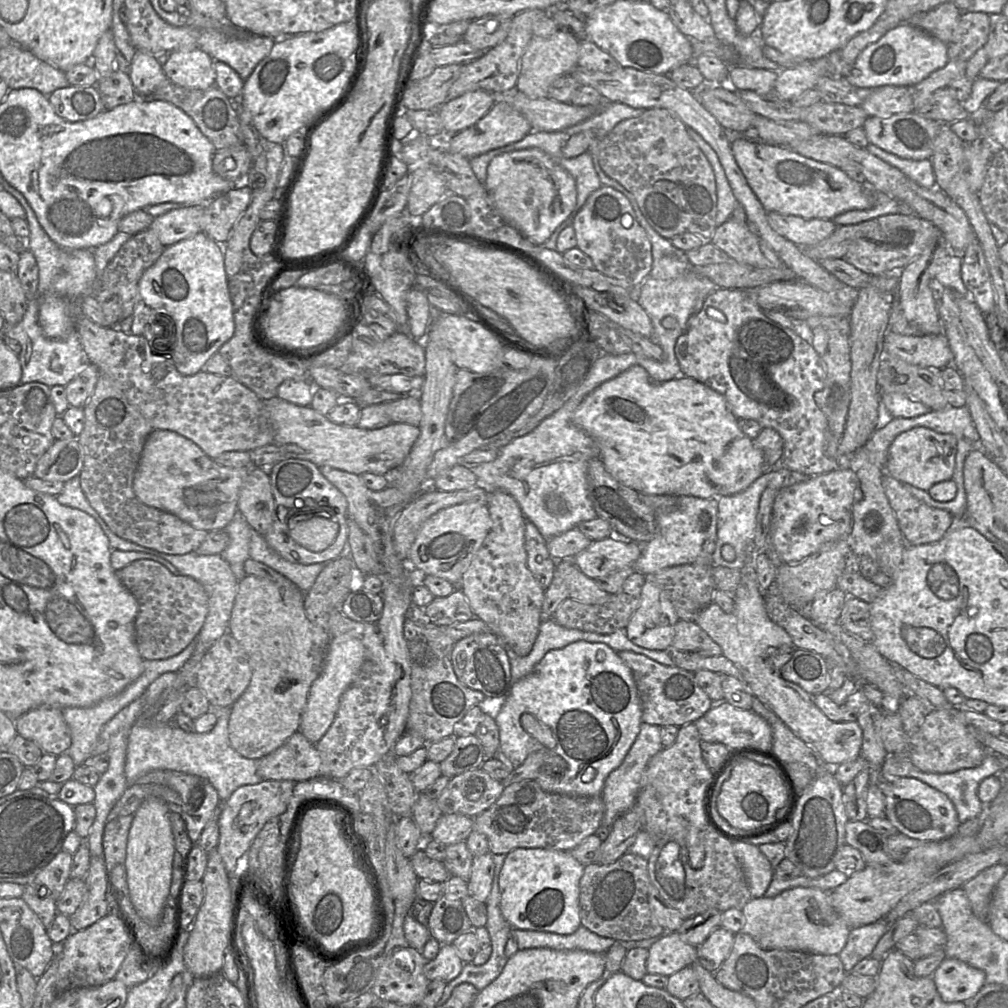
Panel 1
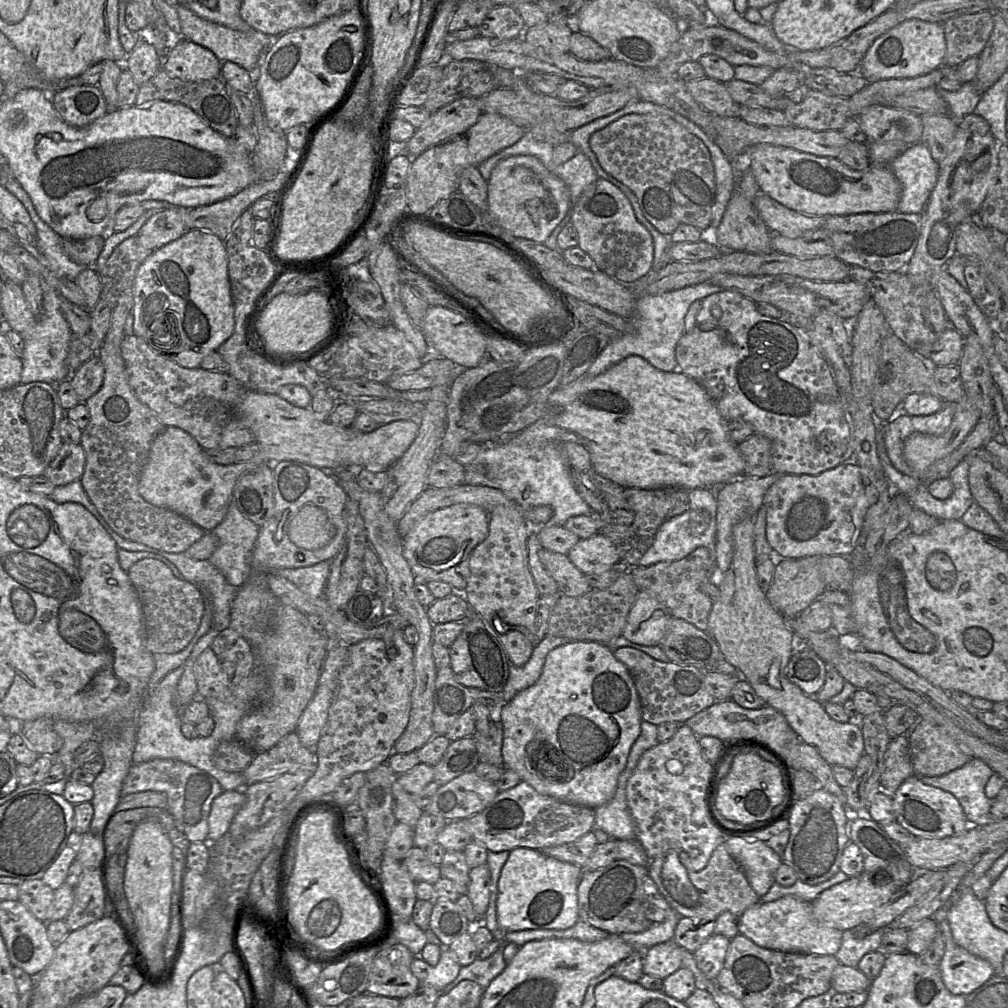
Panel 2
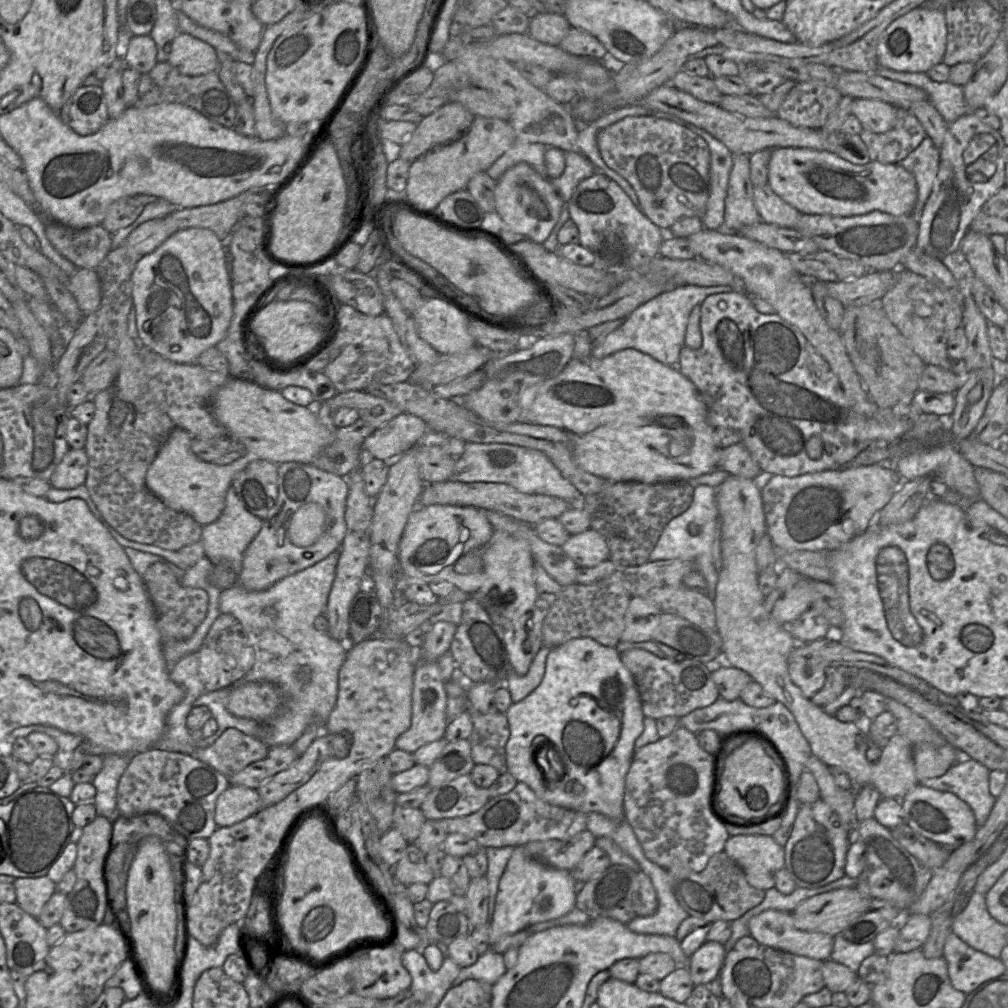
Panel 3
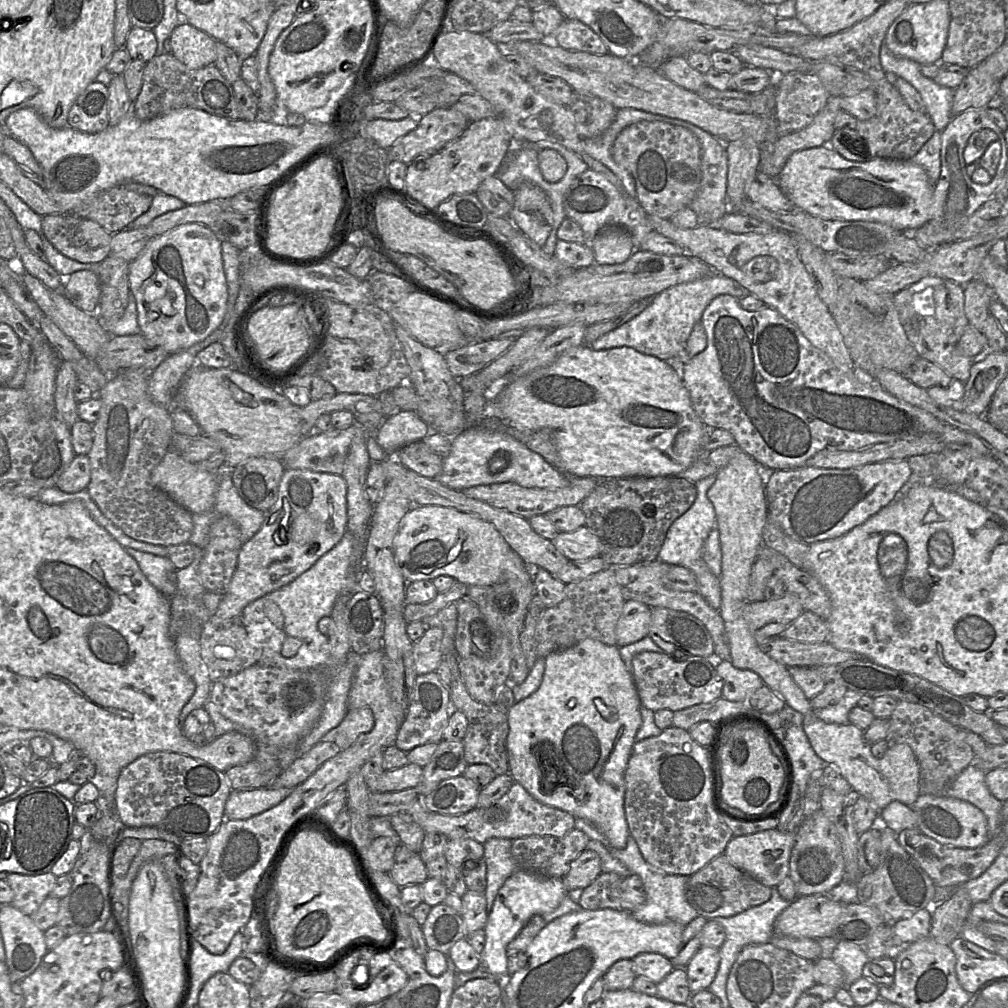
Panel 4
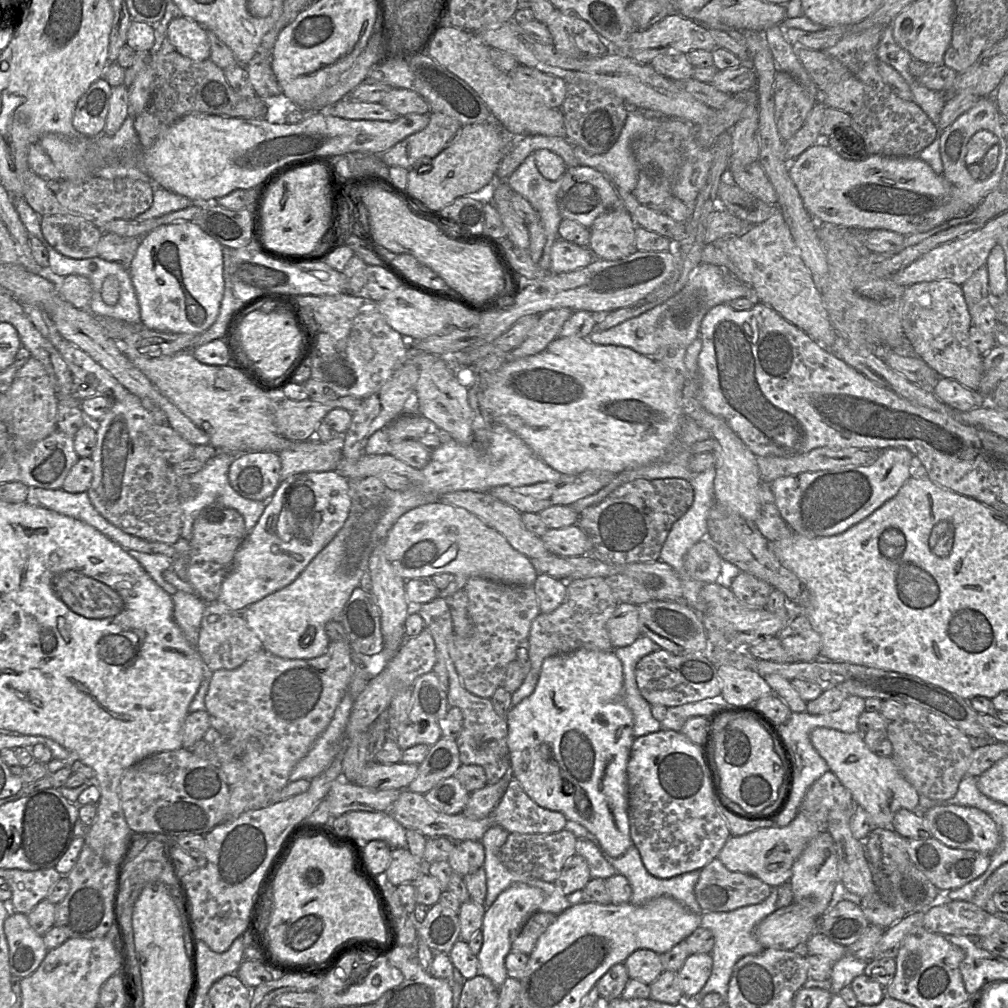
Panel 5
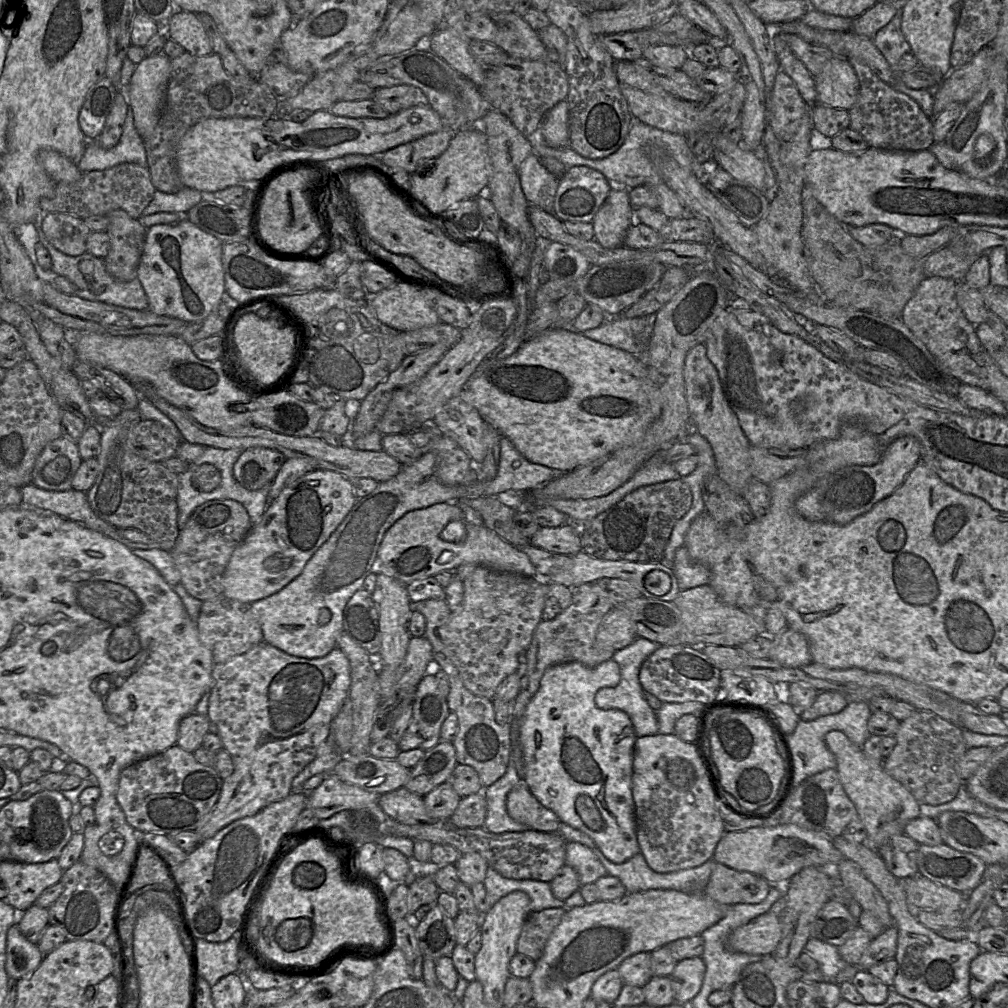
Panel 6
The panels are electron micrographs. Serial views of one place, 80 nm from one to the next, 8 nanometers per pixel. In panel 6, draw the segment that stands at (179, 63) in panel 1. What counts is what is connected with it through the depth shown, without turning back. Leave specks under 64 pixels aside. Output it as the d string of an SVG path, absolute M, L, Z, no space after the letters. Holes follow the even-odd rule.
M182 10L170 17L168 38L192 55L208 56L213 53L205 28L193 12Z

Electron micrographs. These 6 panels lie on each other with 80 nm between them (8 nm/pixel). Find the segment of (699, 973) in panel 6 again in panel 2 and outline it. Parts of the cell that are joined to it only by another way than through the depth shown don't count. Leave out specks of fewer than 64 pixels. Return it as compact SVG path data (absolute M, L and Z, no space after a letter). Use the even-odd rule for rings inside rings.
M720 934L711 935L693 954L698 968L715 980L723 968L730 939Z

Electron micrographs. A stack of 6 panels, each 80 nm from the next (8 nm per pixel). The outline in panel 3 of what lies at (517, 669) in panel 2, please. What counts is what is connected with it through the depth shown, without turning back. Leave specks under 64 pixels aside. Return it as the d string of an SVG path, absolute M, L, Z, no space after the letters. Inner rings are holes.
M542 646L533 658L528 672L523 676L518 675L510 665L510 672L505 679L505 686L510 692L513 703L524 699L541 683L545 673L546 659L551 649Z

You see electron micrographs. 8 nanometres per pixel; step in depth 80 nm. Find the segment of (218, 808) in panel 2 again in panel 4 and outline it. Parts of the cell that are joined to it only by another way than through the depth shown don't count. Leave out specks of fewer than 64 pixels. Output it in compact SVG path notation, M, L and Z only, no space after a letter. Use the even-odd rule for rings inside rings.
M261 787L232 790L225 803L225 820L242 820L260 814L283 801L294 788Z

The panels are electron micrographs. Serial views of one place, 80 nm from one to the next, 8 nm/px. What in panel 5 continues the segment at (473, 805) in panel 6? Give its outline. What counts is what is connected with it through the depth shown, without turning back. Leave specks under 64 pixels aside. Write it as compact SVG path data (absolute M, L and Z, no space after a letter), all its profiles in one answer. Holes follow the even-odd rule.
M506 773L497 783L486 785L480 790L470 793L463 814L471 819L481 819L490 815L503 797L505 790L513 777Z

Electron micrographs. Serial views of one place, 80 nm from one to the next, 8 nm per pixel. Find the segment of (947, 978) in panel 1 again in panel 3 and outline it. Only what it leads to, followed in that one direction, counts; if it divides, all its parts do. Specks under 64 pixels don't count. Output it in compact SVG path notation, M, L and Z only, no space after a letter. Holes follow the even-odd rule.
M953 932L946 938L942 957L947 963L952 986L965 994L1005 974L1005 966L1000 958L975 950Z

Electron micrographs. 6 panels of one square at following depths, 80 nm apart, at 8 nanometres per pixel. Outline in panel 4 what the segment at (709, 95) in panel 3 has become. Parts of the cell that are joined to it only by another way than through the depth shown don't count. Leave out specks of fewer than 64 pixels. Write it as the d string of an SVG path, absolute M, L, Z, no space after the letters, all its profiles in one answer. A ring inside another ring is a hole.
M686 55L665 60L660 64L659 71L673 83L692 92L697 92L706 84L703 74L688 64Z

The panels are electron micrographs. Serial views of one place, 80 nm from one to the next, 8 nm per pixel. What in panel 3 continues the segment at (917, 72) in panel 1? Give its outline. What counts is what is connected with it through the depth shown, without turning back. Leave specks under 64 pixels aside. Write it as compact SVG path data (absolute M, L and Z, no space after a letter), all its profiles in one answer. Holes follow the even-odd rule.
M920 6L895 20L877 46L879 66L900 72L926 73L942 62L947 47L946 14L942 9Z

